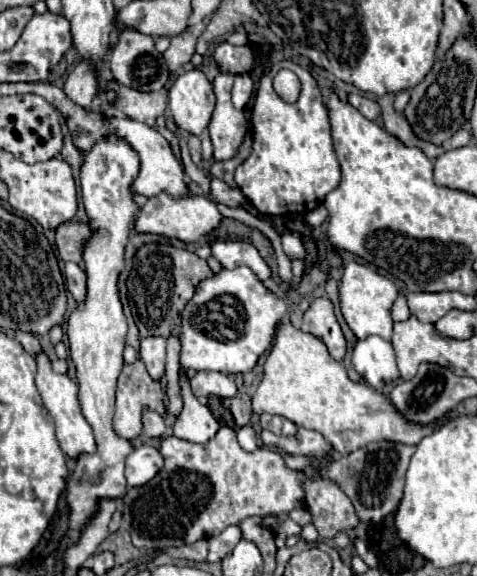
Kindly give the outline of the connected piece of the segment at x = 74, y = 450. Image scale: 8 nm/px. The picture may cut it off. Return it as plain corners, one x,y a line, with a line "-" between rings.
37,352
35,354
37,360
37,376
35,376
35,386
37,392
41,394
43,406
47,408
47,412
53,416
55,420
55,432
57,432
57,440
61,450
69,456
69,458
77,458
81,452
95,452
95,440
93,440
93,430
87,424
85,416
81,414
81,406
79,406
79,398
77,398
77,384
65,376
65,374
55,374
51,370
51,360
45,352

